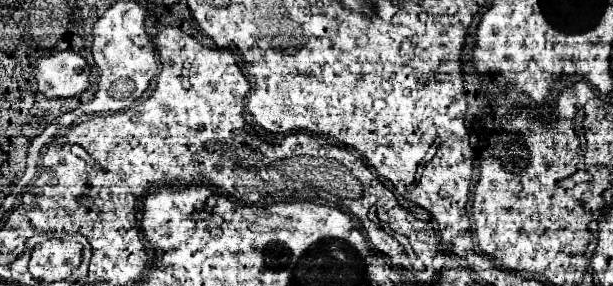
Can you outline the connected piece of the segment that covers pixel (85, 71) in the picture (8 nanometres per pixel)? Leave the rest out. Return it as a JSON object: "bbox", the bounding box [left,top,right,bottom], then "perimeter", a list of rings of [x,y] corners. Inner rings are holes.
{"bbox":[36,49,92,98],"perimeter":[[[70,49],[38,58],[36,62],[38,90],[46,98],[76,98],[84,94],[92,86],[90,74],[90,64]]]}

